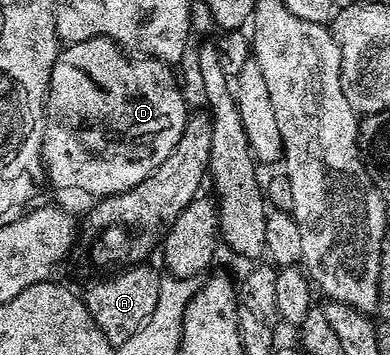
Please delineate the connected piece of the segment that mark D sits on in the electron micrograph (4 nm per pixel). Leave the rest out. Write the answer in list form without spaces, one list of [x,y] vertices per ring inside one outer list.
[[[90,38],[87,41],[73,42],[64,45],[60,49],[57,60],[51,69],[51,79],[47,85],[47,96],[45,99],[45,109],[43,119],[45,128],[43,129],[43,164],[45,167],[45,178],[48,183],[52,182],[59,190],[84,190],[87,194],[99,194],[95,196],[110,196],[120,194],[145,180],[160,166],[173,152],[173,148],[181,140],[181,132],[187,123],[189,107],[186,97],[181,89],[180,83],[171,75],[172,67],[166,62],[161,62],[157,58],[146,56],[132,56],[124,50],[119,43],[112,38]]]

